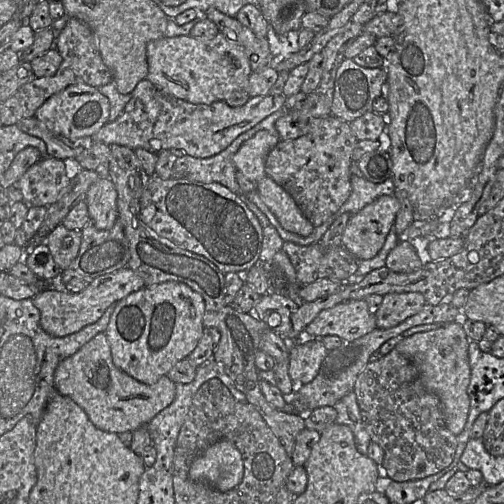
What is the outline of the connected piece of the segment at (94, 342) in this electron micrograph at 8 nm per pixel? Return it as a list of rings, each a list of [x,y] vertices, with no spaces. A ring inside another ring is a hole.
[[[105,332],[97,334],[76,353],[58,364],[54,372],[54,386],[61,395],[79,405],[97,428],[116,434],[148,426],[176,396],[176,383],[168,375],[147,385],[118,369],[113,363]]]

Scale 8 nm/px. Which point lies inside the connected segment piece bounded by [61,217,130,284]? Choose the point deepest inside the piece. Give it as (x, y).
(101, 252)

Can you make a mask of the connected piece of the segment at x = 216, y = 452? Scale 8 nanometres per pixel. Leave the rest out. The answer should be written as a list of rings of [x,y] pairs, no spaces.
[[[219,440],[210,445],[191,464],[189,478],[227,492],[237,487],[244,473],[240,451],[229,440]]]

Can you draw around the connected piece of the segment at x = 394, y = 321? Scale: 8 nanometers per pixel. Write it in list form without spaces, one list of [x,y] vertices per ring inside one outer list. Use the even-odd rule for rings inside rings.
[[[419,292],[389,293],[375,311],[376,328],[386,329],[398,325],[419,312],[426,304]]]

